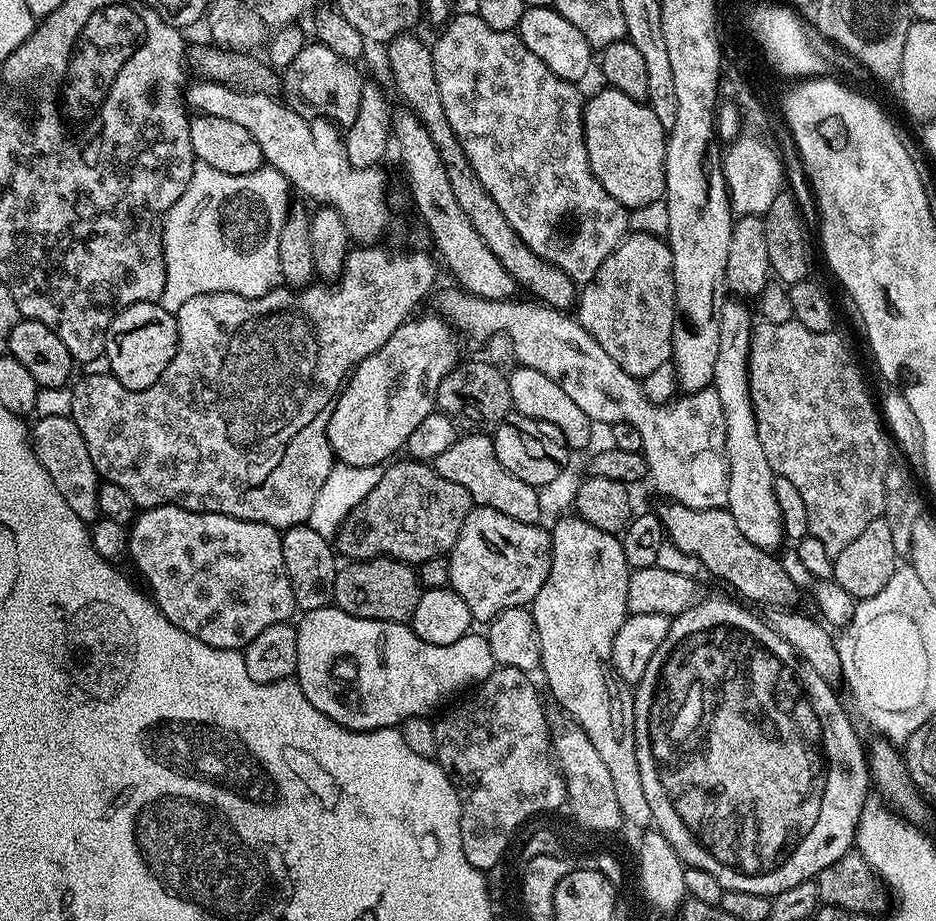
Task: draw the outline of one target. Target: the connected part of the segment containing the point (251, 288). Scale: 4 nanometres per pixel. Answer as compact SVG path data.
M205 164L193 167L190 186L186 186L182 198L178 198L178 202L174 202L174 206L164 216L164 266L166 268L166 284L160 295L159 304L167 312L175 314L182 306L182 302L187 302L190 298L198 298L198 294L229 292L230 294L244 296L249 300L250 298L258 298L262 294L271 292L278 280L276 251L278 250L278 234L282 234L282 222L288 217L288 209L290 207L288 192L290 193L289 182L276 168L262 166L250 174L226 174L225 172L214 170Z

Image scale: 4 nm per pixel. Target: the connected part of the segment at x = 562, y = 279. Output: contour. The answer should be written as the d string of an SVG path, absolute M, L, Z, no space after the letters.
M416 34L395 36L386 44L388 50L388 68L392 71L392 80L396 83L396 92L401 96L403 105L409 108L420 120L422 126L434 140L438 154L442 158L442 166L446 166L446 178L450 178L450 190L454 190L454 198L458 198L458 206L462 206L462 214L470 220L470 226L478 232L478 238L490 246L490 254L502 262L506 274L516 280L521 289L529 292L529 297L535 298L539 303L550 307L568 310L577 303L578 285L560 268L554 267L543 260L524 242L518 238L514 226L506 222L502 210L490 198L488 191L478 182L474 170L470 166L456 135L450 130L450 122L446 122L446 112L442 110L442 98L438 95L438 84L434 78L432 62L432 49L416 37Z

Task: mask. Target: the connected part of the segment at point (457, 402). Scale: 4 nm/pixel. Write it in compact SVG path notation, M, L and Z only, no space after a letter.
M484 360L464 363L457 363L454 371L442 378L436 391L436 408L465 433L491 433L510 415L512 408L507 375Z

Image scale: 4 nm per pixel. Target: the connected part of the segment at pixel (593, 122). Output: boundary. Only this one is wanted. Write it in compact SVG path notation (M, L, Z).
M601 87L597 96L588 96L584 106L584 142L586 154L590 162L590 170L594 178L617 200L623 208L633 209L646 206L650 202L661 199L666 186L666 170L664 169L664 146L666 129L658 122L658 114L648 107L647 103L630 98L616 88Z

